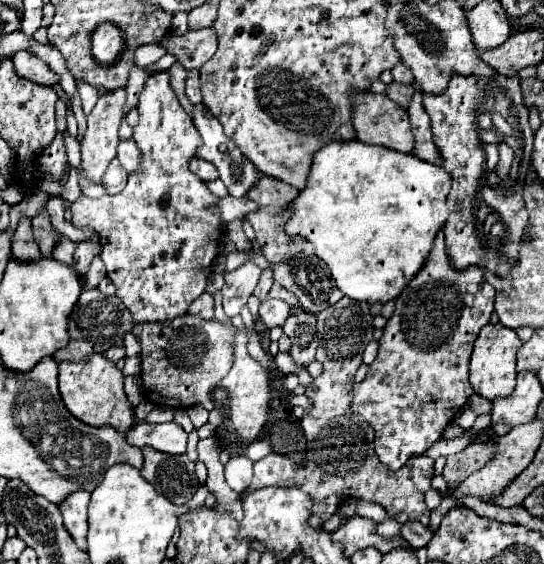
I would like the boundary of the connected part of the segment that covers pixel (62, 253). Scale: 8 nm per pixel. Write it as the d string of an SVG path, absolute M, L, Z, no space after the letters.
M62 238L60 242L58 242L58 246L54 248L54 254L52 254L58 262L64 262L64 264L68 264L68 266L72 266L74 264L74 244L72 244L72 240L68 240L68 238Z

